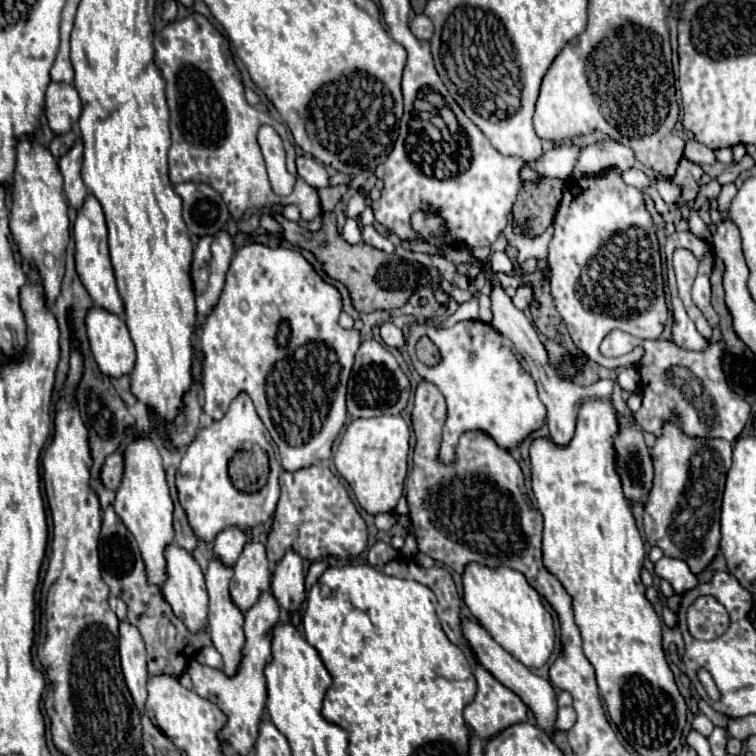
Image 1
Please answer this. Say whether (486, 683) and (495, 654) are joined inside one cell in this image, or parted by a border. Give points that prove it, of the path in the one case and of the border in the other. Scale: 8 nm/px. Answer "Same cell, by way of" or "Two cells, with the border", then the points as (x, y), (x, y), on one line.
Two cells, with the border (474, 661), (479, 662), (489, 673), (493, 674), (497, 681), (500, 681), (505, 687), (516, 693), (528, 707), (530, 715)

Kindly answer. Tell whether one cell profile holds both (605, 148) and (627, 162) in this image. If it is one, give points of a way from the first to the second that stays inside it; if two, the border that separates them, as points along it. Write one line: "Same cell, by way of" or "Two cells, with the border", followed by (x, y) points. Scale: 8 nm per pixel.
Same cell, by way of (616, 154)

